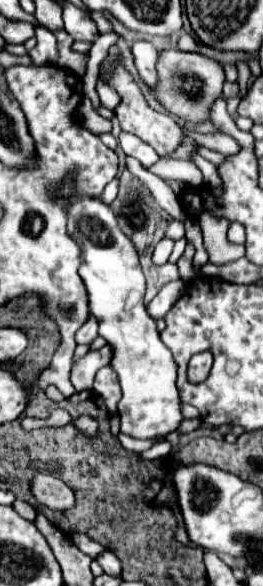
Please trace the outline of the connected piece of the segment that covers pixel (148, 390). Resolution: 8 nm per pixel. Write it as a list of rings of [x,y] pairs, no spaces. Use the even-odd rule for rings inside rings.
[[[78,195],[66,209],[68,233],[82,251],[78,275],[82,277],[88,293],[90,315],[100,321],[100,337],[112,347],[110,367],[116,371],[122,399],[118,415],[122,433],[136,439],[158,439],[178,431],[182,415],[182,399],[176,387],[178,365],[172,353],[162,345],[156,323],[144,309],[146,281],[140,269],[136,245],[118,227],[116,215],[102,199]]]

